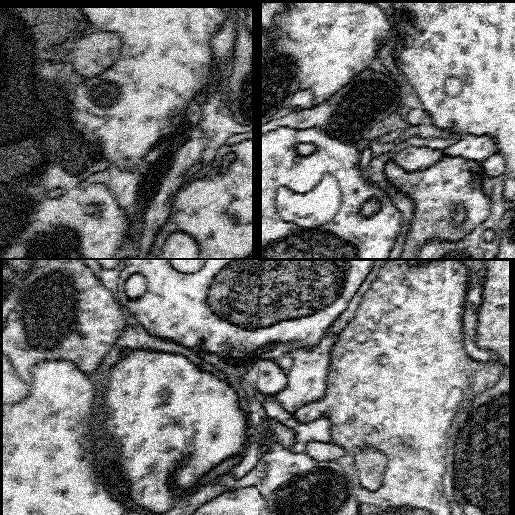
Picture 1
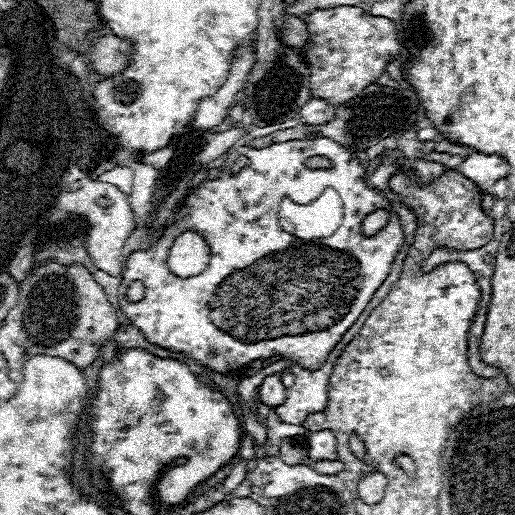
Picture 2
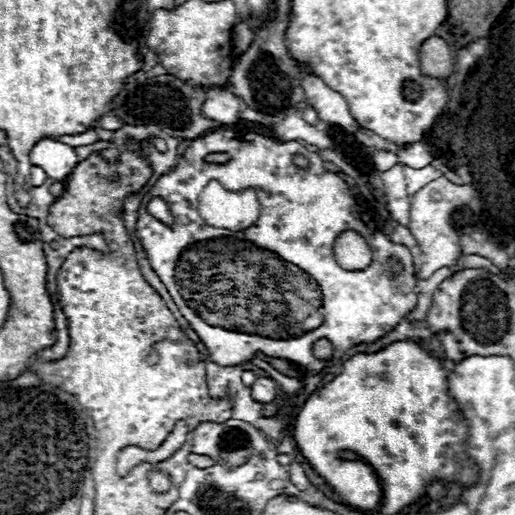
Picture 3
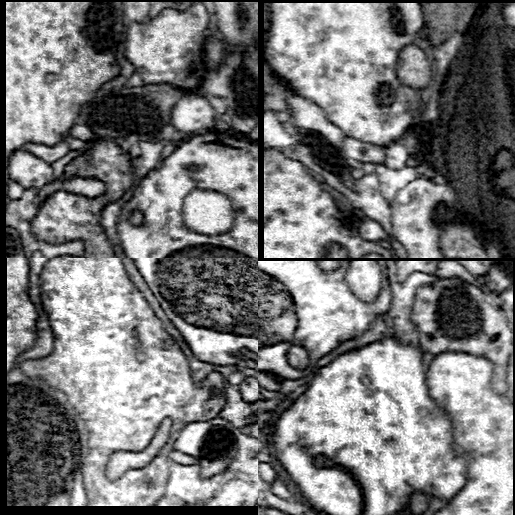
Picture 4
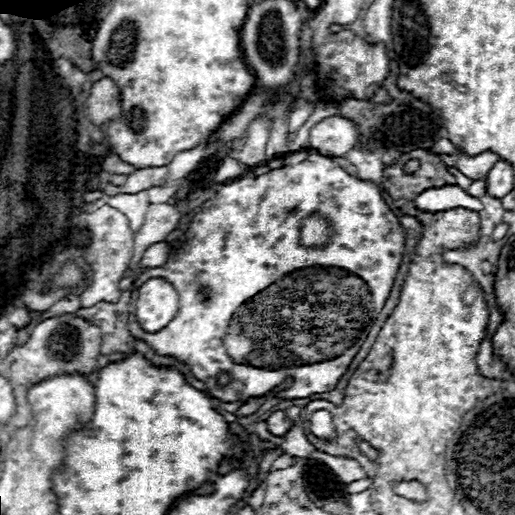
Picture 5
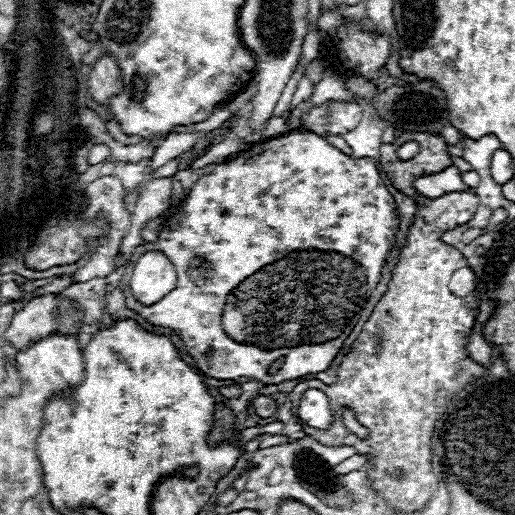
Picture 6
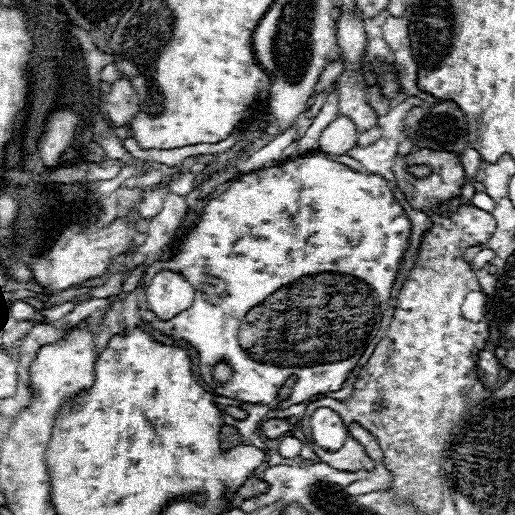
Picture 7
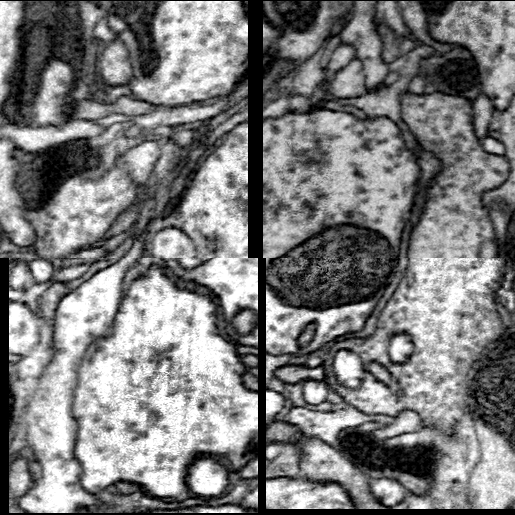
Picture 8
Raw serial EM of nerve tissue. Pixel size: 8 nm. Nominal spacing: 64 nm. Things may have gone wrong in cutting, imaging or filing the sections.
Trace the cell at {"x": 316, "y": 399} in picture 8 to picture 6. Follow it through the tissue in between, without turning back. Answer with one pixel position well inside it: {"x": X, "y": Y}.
{"x": 142, "y": 414}

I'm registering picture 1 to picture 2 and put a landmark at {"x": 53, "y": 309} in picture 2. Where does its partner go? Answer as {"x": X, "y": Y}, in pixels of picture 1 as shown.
{"x": 55, "y": 308}

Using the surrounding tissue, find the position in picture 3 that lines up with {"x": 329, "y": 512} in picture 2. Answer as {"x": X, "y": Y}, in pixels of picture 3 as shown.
{"x": 202, "y": 505}

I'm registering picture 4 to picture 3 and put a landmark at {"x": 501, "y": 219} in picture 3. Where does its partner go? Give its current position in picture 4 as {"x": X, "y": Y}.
{"x": 481, "y": 220}

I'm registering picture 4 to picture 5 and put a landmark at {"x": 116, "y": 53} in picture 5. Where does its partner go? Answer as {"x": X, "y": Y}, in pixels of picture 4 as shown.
{"x": 400, "y": 27}

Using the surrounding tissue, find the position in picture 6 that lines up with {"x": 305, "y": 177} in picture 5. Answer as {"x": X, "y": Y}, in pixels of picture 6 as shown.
{"x": 304, "y": 156}

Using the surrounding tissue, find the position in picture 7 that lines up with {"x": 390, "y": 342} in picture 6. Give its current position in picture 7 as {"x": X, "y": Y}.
{"x": 402, "y": 363}

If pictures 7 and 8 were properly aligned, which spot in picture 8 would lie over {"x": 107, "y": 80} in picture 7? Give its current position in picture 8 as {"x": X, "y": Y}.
{"x": 101, "y": 36}

